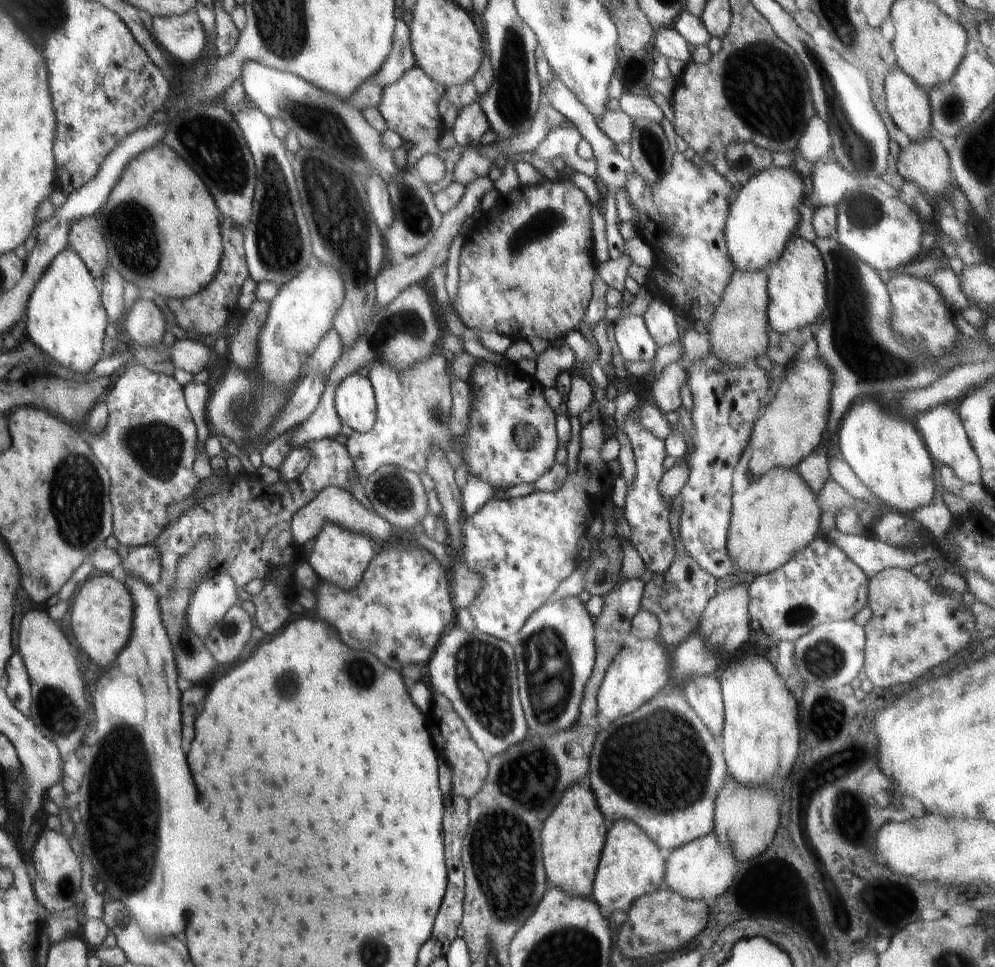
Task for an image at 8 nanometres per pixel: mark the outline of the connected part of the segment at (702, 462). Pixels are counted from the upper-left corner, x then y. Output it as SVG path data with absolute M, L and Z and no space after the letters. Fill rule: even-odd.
M703 361L694 364L687 381L693 398L691 410L692 426L694 429L693 452L687 456L688 476L682 488L682 508L679 519L680 537L685 551L707 573L717 579L724 578L735 571L733 562L727 553L727 538L731 523L731 484L732 470L736 460L744 454L748 440L752 438L753 428L757 418L769 407L773 393L779 387L780 380L772 376L768 369L754 367L749 369L720 369L718 371L705 370Z

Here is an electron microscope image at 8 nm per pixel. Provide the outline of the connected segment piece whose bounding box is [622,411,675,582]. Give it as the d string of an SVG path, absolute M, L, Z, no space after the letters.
M632 411L625 417L624 432L628 435L628 440L630 440L633 448L636 470L634 483L631 487L628 487L622 510L633 530L631 541L634 545L632 546L638 551L640 558L646 565L647 572L642 578L646 582L652 575L666 572L675 557L675 536L668 520L672 499L666 499L659 491L659 484L665 473L666 450L664 449L664 441L646 430Z

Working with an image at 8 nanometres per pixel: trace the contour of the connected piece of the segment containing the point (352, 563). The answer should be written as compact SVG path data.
M326 523L314 539L314 546L310 555L306 556L306 560L322 582L327 581L339 589L352 591L352 588L356 588L358 580L362 580L377 546L373 539L363 533L353 533L339 525Z

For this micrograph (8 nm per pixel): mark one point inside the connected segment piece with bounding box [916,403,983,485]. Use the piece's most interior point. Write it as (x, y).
(941, 428)

